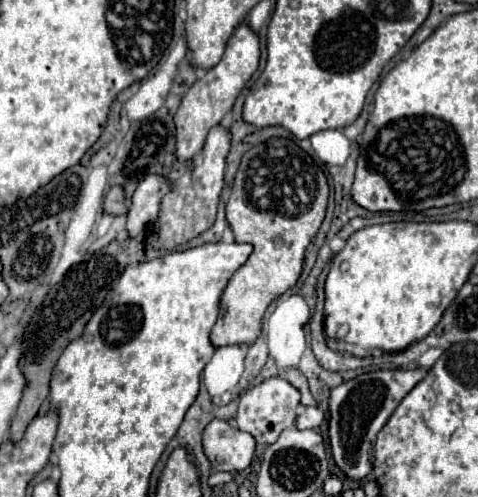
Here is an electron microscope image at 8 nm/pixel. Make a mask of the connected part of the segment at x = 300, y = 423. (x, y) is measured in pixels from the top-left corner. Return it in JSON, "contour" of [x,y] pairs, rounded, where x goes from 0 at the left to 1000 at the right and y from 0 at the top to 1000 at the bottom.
{"contour":[[[642,819],[621,839],[621,863],[667,863],[676,843],[680,843],[680,831],[667,819]]]}

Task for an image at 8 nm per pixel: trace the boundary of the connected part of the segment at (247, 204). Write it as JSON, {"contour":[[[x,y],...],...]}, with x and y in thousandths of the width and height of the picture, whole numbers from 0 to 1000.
{"contour":[[[567,276],[563,284],[533,292],[513,308],[504,320],[504,332],[496,340],[487,384],[475,404],[475,445],[487,461],[492,485],[500,489],[525,489],[533,501],[521,513],[517,529],[504,533],[487,557],[479,561],[467,594],[462,594],[462,618],[458,618],[458,642],[450,650],[439,682],[450,698],[462,694],[504,694],[504,690],[529,690],[546,666],[550,634],[563,610],[596,590],[605,577],[613,577],[630,553],[634,513],[659,469],[667,465],[680,421],[688,404],[688,372],[680,360],[680,348],[672,336],[609,280],[596,276]]]}

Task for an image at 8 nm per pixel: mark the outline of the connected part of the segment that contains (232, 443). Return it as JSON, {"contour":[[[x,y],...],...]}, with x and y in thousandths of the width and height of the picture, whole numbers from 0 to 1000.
{"contour":[[[446,843],[425,871],[425,903],[446,944],[454,948],[508,948],[525,936],[533,915],[533,879],[500,867],[475,847]]]}

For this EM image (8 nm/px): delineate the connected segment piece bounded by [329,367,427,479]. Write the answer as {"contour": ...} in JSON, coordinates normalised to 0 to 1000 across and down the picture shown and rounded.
{"contour":[[[889,738],[868,742],[822,742],[822,746],[780,746],[759,751],[701,783],[692,783],[688,799],[688,887],[697,924],[718,948],[722,960],[734,964],[759,964],[776,956],[780,944],[780,891],[797,859],[810,851],[826,819],[839,811],[839,803],[881,767],[893,759]]]}

